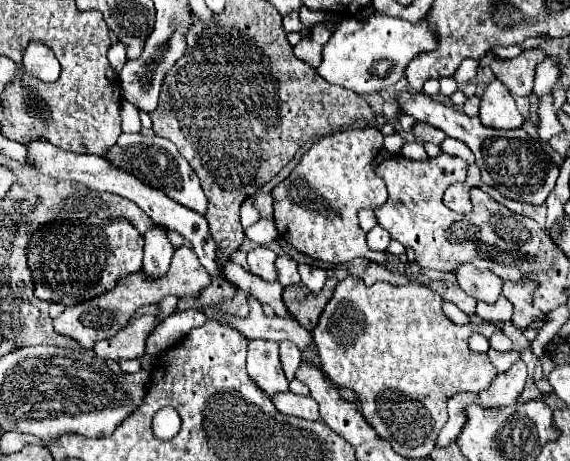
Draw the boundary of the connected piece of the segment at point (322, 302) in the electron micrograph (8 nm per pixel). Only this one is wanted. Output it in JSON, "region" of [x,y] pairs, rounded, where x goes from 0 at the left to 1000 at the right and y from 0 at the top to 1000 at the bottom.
{"region":[[[577,601],[560,640],[535,631],[539,623],[532,623],[532,614],[511,618],[496,631],[496,657],[514,692],[521,692],[539,718],[549,718],[563,675],[570,670],[574,653],[581,649],[581,640],[588,631],[588,618],[591,618],[591,605]]]}

